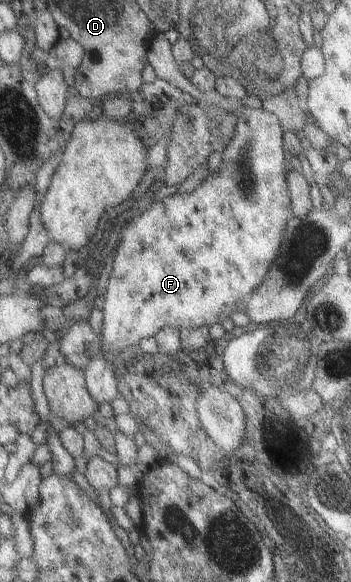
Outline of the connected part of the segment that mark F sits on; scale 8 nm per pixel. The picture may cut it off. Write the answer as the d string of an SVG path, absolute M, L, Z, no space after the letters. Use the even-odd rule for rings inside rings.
M244 105L237 114L231 139L221 150L219 171L209 175L191 192L174 193L149 204L119 227L119 245L101 297L103 317L98 333L99 351L89 355L87 365L82 369L85 389L97 405L110 404L118 394L113 363L109 361L119 351L155 335L161 327L192 330L209 327L212 323L221 324L236 312L236 302L241 303L261 285L269 265L277 257L285 221L292 215L287 205L289 198L285 181L291 165L282 149L282 135L275 115L263 111L263 108Z

